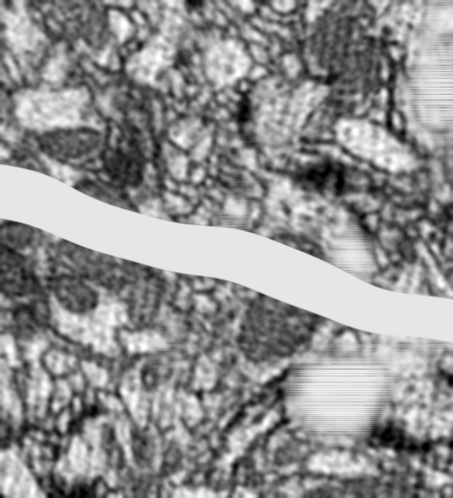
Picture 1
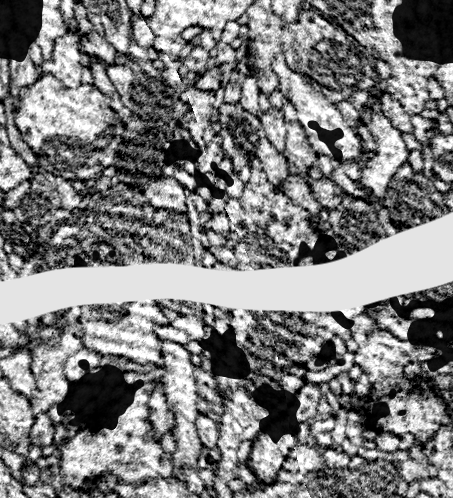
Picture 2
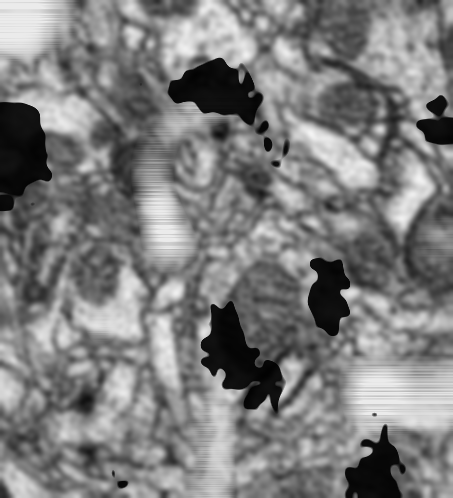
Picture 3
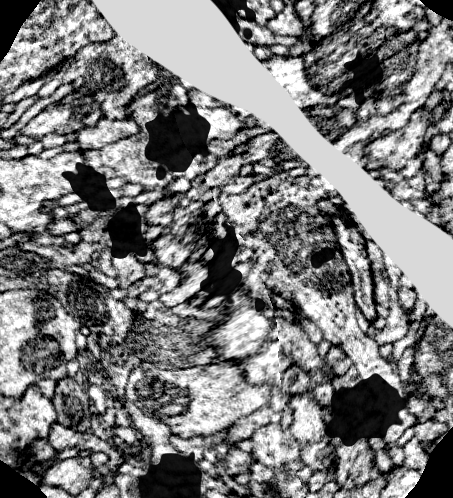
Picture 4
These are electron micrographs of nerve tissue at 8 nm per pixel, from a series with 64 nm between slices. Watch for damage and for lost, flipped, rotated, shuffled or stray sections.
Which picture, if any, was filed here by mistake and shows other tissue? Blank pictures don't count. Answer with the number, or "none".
none

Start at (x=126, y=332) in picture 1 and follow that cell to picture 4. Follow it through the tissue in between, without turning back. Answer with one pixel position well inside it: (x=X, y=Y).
(x=247, y=332)

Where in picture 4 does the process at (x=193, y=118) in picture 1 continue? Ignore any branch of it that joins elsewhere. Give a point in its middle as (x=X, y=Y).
(x=131, y=270)

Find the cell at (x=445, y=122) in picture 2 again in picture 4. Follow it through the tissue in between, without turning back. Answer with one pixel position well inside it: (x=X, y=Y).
(x=305, y=8)

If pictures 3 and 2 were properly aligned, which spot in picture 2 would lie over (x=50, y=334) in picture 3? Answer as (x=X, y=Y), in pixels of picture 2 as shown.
(x=61, y=359)

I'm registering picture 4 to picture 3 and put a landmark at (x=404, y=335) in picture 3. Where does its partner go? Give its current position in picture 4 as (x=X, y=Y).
(x=415, y=115)

